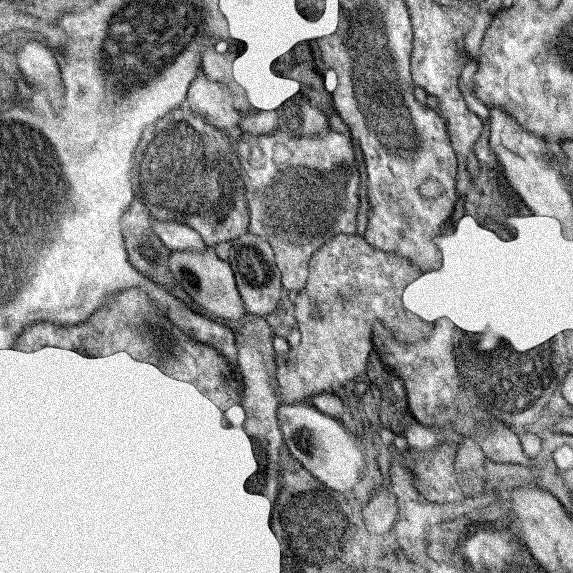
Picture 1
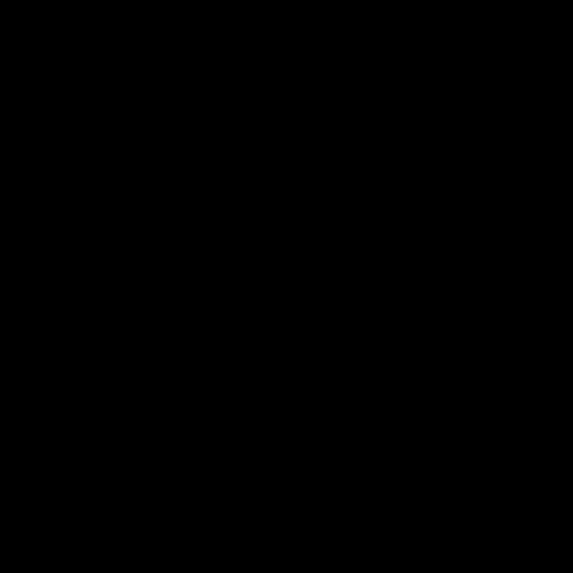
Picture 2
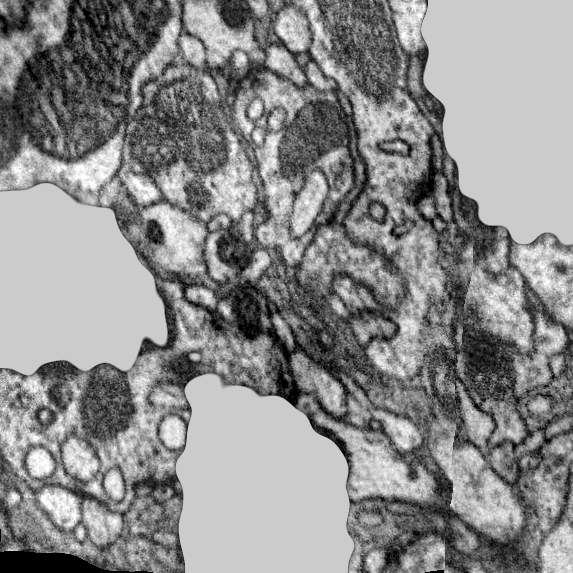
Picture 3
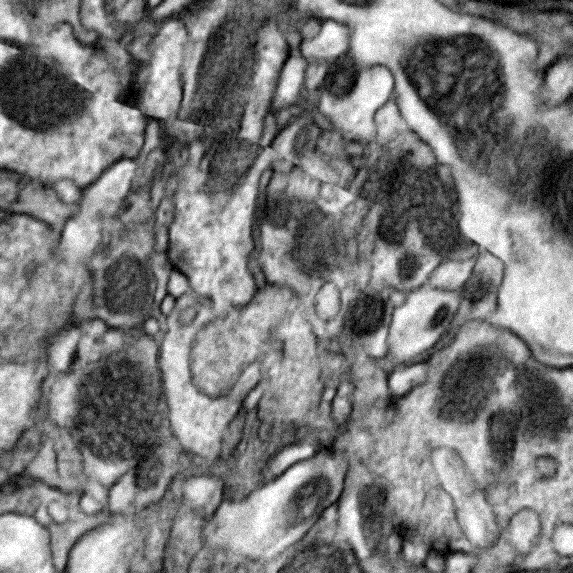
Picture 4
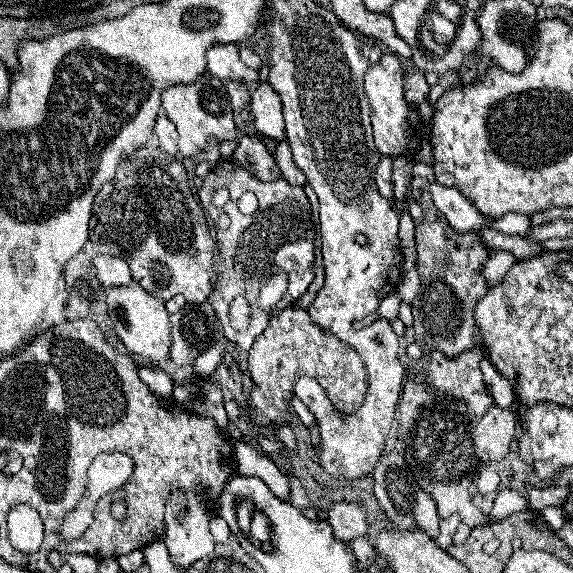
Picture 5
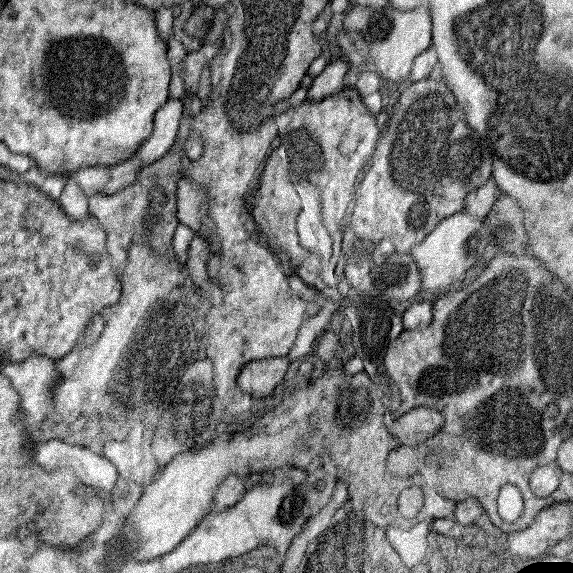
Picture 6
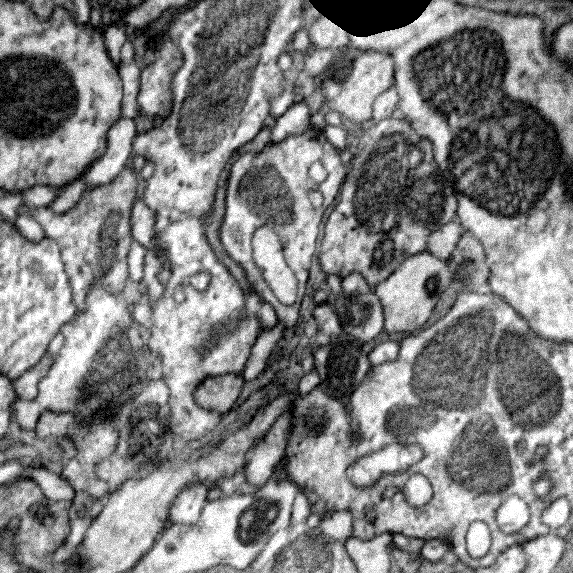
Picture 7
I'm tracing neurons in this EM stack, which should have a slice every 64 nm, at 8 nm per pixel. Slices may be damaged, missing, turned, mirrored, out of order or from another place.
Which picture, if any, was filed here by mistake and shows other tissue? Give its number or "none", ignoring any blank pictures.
none

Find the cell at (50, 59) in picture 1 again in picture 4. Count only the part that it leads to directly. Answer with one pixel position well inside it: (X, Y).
(562, 80)

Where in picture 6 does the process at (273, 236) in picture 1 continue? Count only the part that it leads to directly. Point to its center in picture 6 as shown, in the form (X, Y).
(302, 144)

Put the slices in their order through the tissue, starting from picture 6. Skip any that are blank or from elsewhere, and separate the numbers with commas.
6, 7, 3, 5, 4, 1

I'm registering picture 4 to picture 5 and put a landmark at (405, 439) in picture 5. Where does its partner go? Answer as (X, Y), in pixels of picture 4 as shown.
(151, 414)

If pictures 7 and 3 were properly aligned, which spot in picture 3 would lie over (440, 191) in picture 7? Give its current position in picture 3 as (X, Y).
(139, 136)

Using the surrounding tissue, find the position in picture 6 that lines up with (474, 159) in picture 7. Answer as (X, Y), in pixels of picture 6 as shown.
(511, 122)

